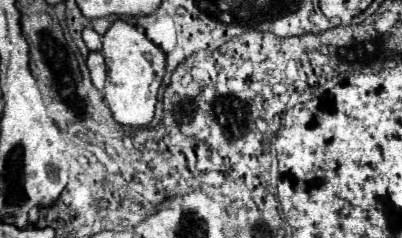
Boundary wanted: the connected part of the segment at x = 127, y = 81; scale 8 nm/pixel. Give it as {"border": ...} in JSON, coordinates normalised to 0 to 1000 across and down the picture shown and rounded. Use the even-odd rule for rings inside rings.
{"border":[[[289,84],[254,168],[259,168],[254,235],[269,286],[259,420],[279,462],[284,504],[303,529],[373,521],[373,504],[383,496],[393,370],[408,328],[408,277],[413,277],[408,218],[388,185],[378,185],[348,118],[308,84]]]}

